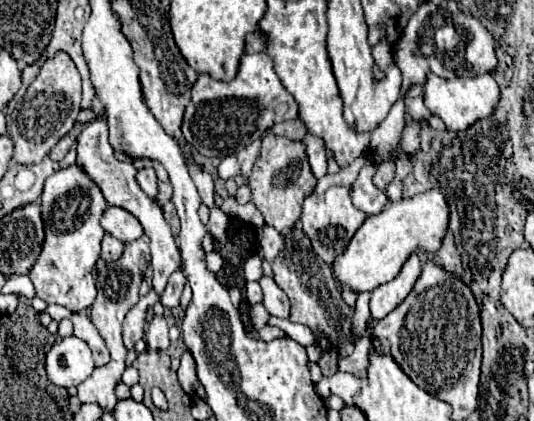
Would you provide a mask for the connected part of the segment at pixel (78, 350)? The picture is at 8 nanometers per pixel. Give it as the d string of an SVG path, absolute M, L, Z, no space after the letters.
M74 335L64 337L46 353L48 379L58 387L74 387L86 381L94 371L88 345Z

